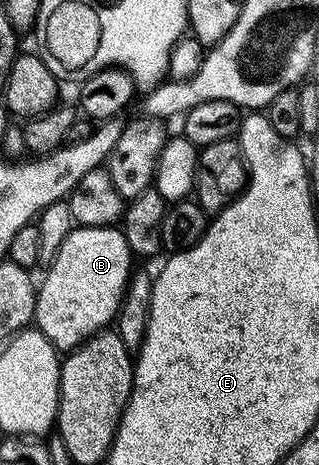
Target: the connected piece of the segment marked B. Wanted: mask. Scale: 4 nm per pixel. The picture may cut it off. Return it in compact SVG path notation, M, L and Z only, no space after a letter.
M74 226L63 244L56 251L53 261L45 269L46 277L40 280L36 291L36 310L34 324L38 331L52 342L52 346L59 350L73 350L80 347L90 336L103 331L106 324L118 315L118 308L122 305L122 295L126 293L126 284L132 275L132 253L128 242L124 238L121 227L107 226L104 228L83 228Z

